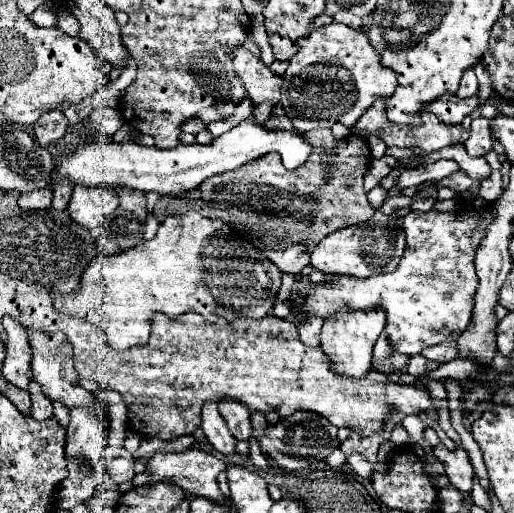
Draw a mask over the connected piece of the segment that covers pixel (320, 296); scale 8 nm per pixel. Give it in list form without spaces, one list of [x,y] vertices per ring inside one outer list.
[[[461,206],[461,208],[457,208],[455,210],[455,214],[451,214],[451,212],[437,212],[437,210],[429,210],[429,212],[411,212],[411,214],[407,214],[405,216],[405,220],[403,220],[403,228],[405,228],[405,236],[407,236],[407,248],[405,248],[405,254],[403,254],[403,258],[401,258],[401,262],[399,262],[399,266],[397,266],[397,270],[395,272],[389,272],[389,274],[377,274],[377,276],[369,276],[369,278],[355,278],[355,276],[333,276],[329,282],[325,280],[325,282],[311,282],[309,284],[309,294],[305,294],[303,296],[303,300],[301,300],[301,306],[295,310],[295,314],[297,314],[297,318],[301,320],[301,322],[305,322],[307,318],[313,318],[313,316],[319,316],[319,318],[323,318],[323,320],[327,320],[327,318],[335,318],[341,310],[347,310],[347,312],[353,312],[353,310],[375,310],[375,308],[383,308],[385,310],[385,314],[387,314],[387,326],[385,326],[385,334],[387,334],[387,340],[389,340],[389,344],[397,350],[397,352],[401,352],[401,354],[419,354],[423,348],[427,348],[427,346],[435,346],[435,344],[441,344],[441,342],[445,342],[445,340],[457,340],[461,334],[463,334],[463,330],[467,328],[467,324],[469,324],[469,320],[471,320],[471,310],[473,310],[473,292],[475,292],[475,288],[477,288],[477,274],[475,274],[475,268],[473,268],[473,256],[475,256],[475,248],[477,248],[477,240],[481,240],[481,232],[485,232],[485,224],[489,224],[489,216],[491,216],[491,212],[493,212],[493,208],[491,206],[487,206],[487,208],[477,208],[477,206]]]

